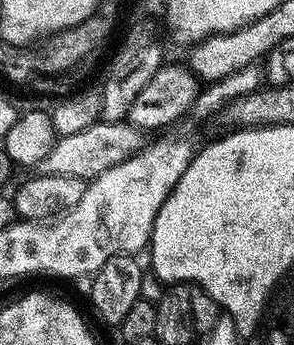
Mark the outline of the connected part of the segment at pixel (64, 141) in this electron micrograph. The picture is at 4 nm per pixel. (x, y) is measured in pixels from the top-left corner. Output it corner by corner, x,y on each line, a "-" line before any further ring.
97,121
78,133
68,133
55,138
54,148
40,167
48,175
76,177
83,181
91,181
141,151
144,147
142,137
144,137
143,132
129,121
121,123

